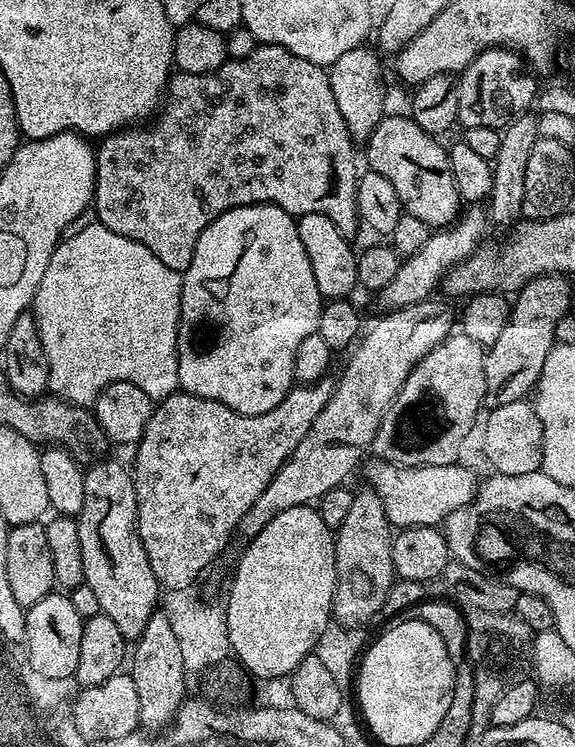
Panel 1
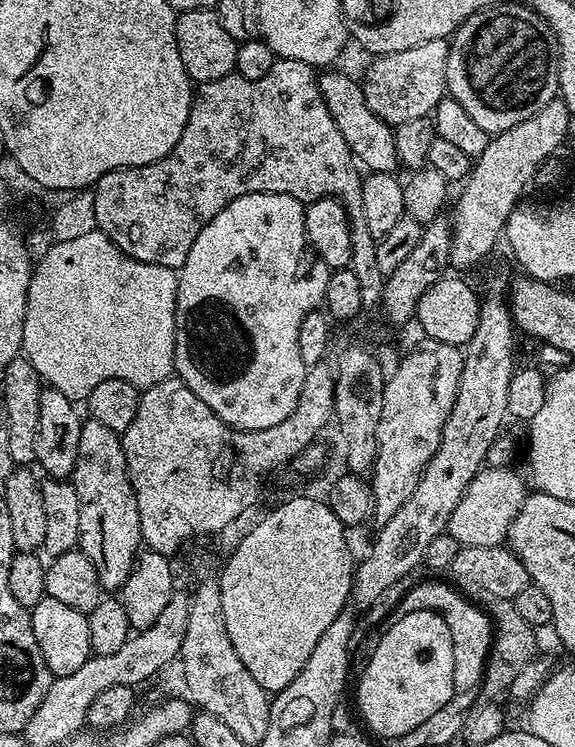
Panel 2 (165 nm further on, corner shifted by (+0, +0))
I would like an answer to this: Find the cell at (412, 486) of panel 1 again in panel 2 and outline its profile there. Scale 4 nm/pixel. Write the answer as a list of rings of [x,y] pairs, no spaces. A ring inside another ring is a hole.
[[[485,466],[472,479],[464,497],[454,506],[446,531],[462,546],[501,547],[508,539],[508,531],[524,504],[524,480],[511,467]]]

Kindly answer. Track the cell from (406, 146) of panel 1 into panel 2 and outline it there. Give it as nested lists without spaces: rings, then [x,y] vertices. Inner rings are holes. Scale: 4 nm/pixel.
[[[324,70],[319,73],[320,93],[326,102],[326,110],[330,110],[330,118],[334,118],[334,126],[342,130],[342,138],[346,138],[346,146],[350,146],[353,157],[361,165],[365,164],[368,172],[395,173],[398,168],[396,147],[394,146],[394,128],[378,118],[366,106],[363,87],[356,84],[344,72]],[[364,163],[364,164],[363,164]]]

